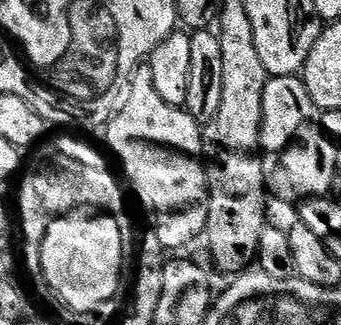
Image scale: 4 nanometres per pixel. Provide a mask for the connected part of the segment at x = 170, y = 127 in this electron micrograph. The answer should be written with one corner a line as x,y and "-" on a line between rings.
150,67
136,68
130,84
123,109
105,125
107,144
123,163
129,188
131,183
140,202
151,211
153,231
161,238
163,249
183,248
207,230
207,170
202,159
191,157
203,152
201,124
186,107
165,102
157,94

